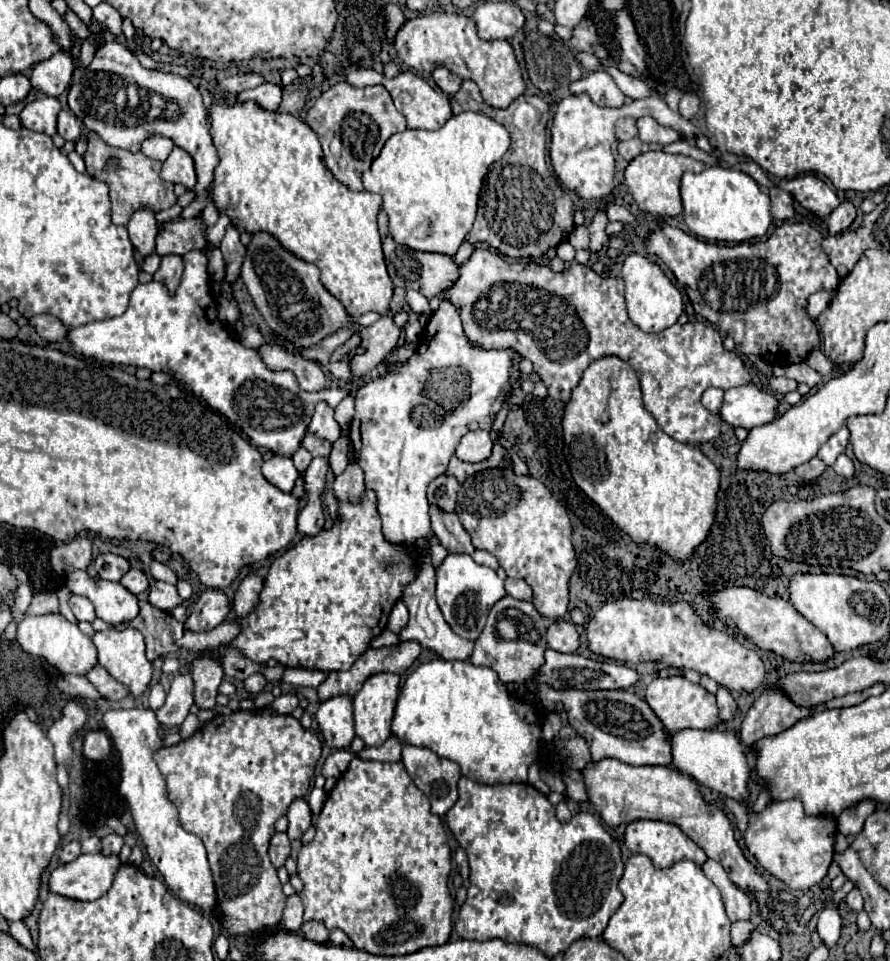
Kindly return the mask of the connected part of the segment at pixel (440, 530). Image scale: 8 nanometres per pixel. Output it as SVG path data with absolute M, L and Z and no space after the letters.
M430 504L430 522L432 532L438 536L440 544L448 550L448 554L472 554L474 546L470 542L470 534L460 524L458 514L448 514L438 506Z

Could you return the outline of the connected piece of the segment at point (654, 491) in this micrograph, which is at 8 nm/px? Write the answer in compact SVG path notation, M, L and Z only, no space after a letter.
M606 356L592 362L564 408L562 436L568 448L568 466L578 488L596 502L604 514L636 542L652 542L676 558L688 558L692 550L708 536L714 522L716 492L720 470L698 450L676 442L658 426L654 416L642 404L640 382L628 362Z

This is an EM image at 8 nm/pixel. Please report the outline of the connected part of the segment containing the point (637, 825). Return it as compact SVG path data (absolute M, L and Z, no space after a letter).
M634 820L626 826L624 844L630 852L646 854L656 868L668 868L674 862L688 858L696 864L706 860L706 854L678 826L658 820Z

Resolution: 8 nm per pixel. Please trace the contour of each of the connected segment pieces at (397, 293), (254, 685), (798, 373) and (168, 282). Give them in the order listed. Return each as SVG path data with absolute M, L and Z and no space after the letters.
M394 288L394 296L392 296L392 302L390 302L390 312L396 314L404 308L406 304L406 290L404 288Z
M252 674L244 680L244 690L250 694L260 694L264 690L264 686L266 686L266 680L262 674Z
M804 364L774 366L774 368L772 368L772 374L774 374L774 376L786 376L786 378L794 378L794 380L798 380L798 382L808 384L810 388L814 388L814 386L818 386L818 384L822 382L822 376L820 376L816 370L812 370L812 368L804 366Z
M164 256L160 268L154 274L154 280L164 284L168 288L168 292L174 294L178 284L180 284L182 270L184 270L184 262L182 262L180 256Z

